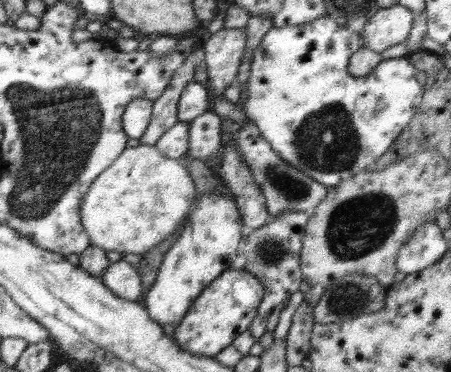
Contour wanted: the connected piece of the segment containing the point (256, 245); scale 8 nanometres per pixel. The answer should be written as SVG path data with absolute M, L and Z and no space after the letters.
M290 212L273 216L273 222L266 227L253 231L250 237L244 238L244 244L240 247L239 253L244 255L246 265L242 270L254 273L258 281L264 285L265 296L261 306L258 307L258 314L248 329L256 342L267 332L267 322L272 310L289 299L300 286L300 254L302 249L302 238L304 230L308 226L308 220L313 216L307 216L306 212Z

